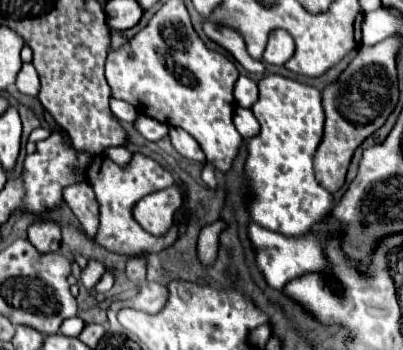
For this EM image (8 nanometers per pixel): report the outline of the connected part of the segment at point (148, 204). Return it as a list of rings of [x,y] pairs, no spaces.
[[[172,184],[168,188],[148,194],[134,206],[136,222],[150,234],[166,234],[174,222],[174,212],[184,203],[186,188]]]

